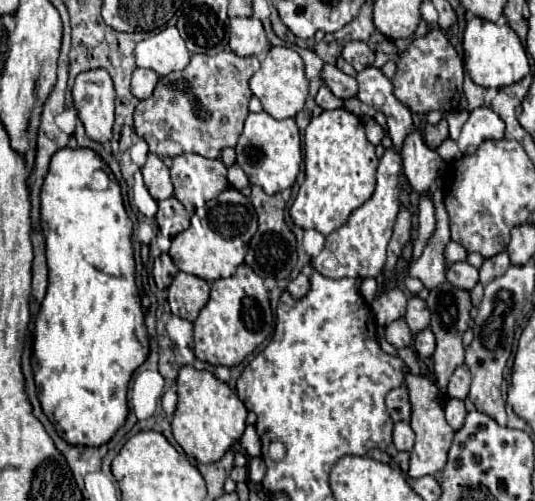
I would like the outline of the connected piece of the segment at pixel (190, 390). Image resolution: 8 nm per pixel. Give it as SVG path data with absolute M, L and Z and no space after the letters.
M184 366L178 374L178 406L172 418L172 434L182 450L202 464L212 464L224 456L224 452L236 444L246 428L246 406L236 392L220 382L208 370L196 370Z

